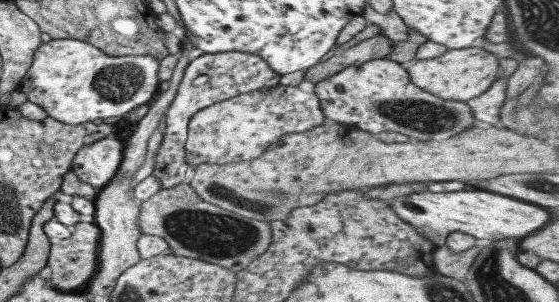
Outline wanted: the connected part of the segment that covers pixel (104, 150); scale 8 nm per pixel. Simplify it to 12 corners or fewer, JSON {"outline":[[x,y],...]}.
{"outline":[[115,136],[88,143],[71,170],[99,189],[119,170],[123,144]]}

